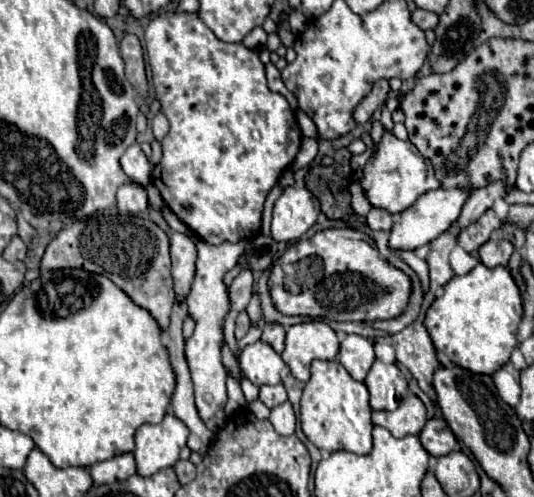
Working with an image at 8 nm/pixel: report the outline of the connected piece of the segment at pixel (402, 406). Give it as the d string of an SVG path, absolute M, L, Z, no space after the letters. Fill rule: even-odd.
M409 394L399 402L399 408L393 412L373 412L373 424L387 428L395 438L403 438L407 434L417 436L423 430L425 420L425 406L415 394Z

